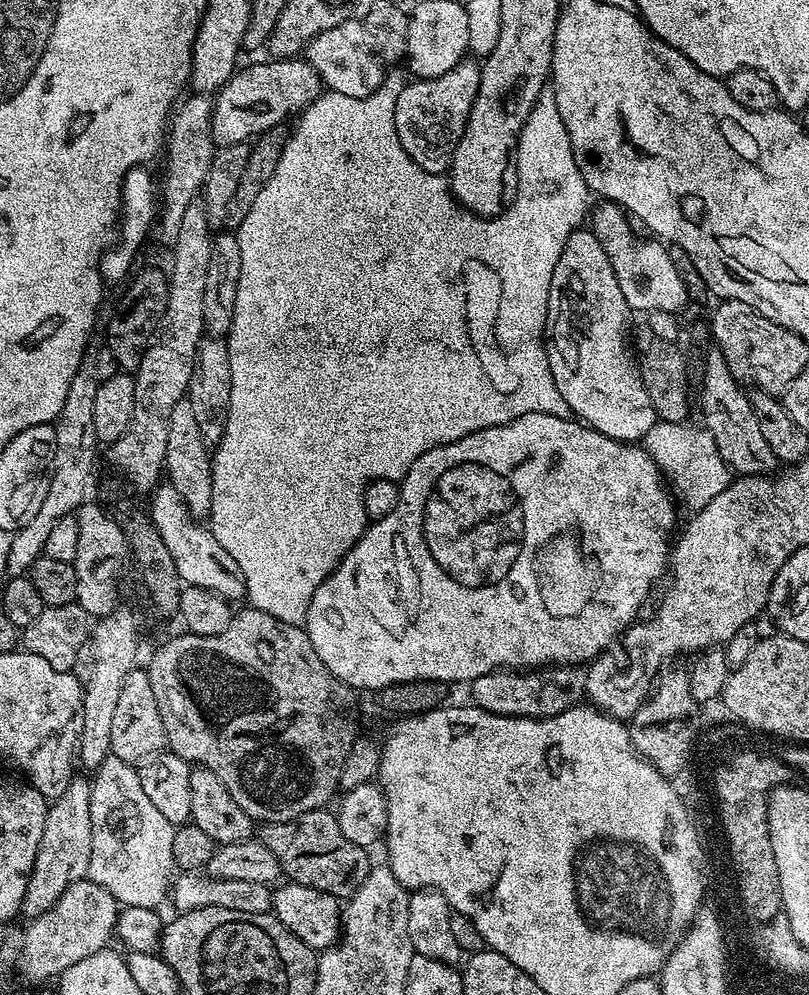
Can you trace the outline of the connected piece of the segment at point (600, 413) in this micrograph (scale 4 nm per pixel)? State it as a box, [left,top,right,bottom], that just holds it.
[546,227,658,442]

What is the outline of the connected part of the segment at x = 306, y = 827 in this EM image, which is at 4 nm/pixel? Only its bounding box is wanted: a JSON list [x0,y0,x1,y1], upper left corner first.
[258,807,374,898]

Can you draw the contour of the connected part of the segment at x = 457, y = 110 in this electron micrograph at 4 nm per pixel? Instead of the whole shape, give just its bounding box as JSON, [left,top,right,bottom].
[394,58,480,173]

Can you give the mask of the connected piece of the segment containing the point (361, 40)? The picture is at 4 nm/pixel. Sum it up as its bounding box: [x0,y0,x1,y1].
[306,20,385,98]

